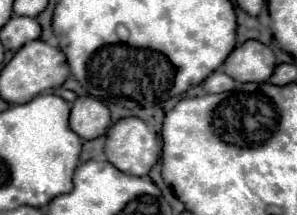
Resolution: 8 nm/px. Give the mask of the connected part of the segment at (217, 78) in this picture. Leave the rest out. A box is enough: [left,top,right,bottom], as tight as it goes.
[202,70,234,94]

